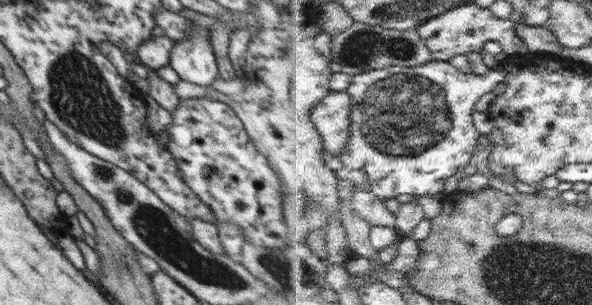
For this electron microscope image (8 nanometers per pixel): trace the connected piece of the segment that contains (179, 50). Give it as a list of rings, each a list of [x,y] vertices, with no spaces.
[[[191,23],[194,33],[175,42],[170,54],[170,66],[179,78],[208,87],[219,78],[209,29],[200,23]]]

